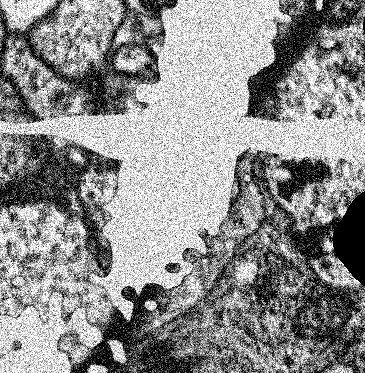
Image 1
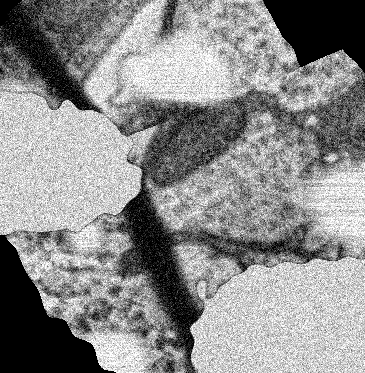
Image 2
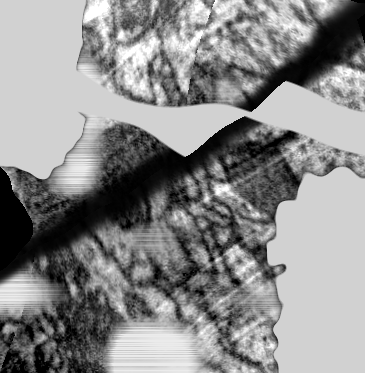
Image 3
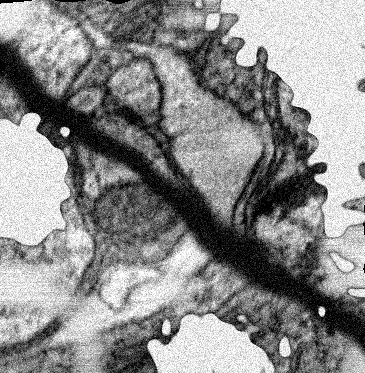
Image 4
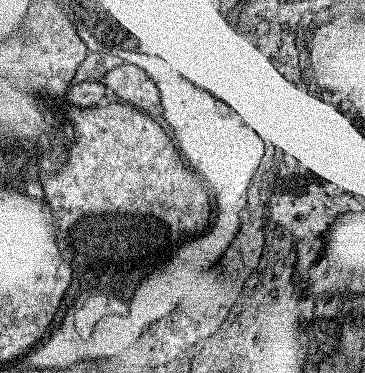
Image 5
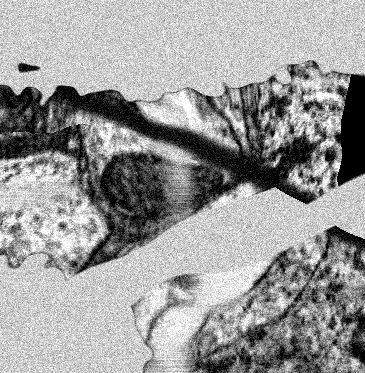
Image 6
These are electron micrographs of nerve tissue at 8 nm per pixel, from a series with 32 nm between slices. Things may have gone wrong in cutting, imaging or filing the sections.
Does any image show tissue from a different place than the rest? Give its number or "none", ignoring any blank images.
3

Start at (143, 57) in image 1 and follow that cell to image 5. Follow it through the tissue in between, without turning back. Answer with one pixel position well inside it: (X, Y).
(85, 95)

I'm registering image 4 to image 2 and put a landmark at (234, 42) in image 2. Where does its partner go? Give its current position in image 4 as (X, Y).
(30, 253)

